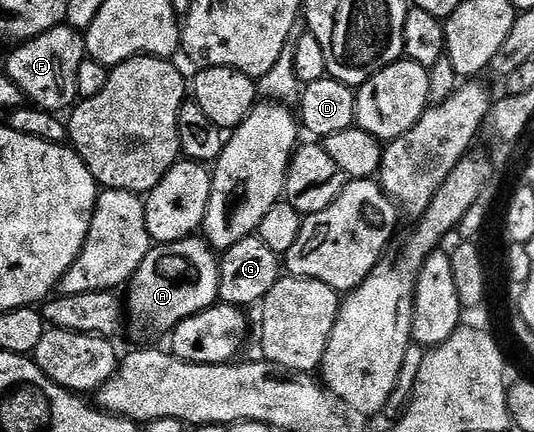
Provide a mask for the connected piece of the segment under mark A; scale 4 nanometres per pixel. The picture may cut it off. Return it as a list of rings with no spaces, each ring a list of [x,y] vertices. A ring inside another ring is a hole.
[[[199,236],[152,245],[125,290],[125,314],[130,325],[132,322],[135,326],[170,332],[181,320],[216,305],[221,298],[219,264],[216,251]],[[200,293],[204,295],[204,306],[199,302]]]

